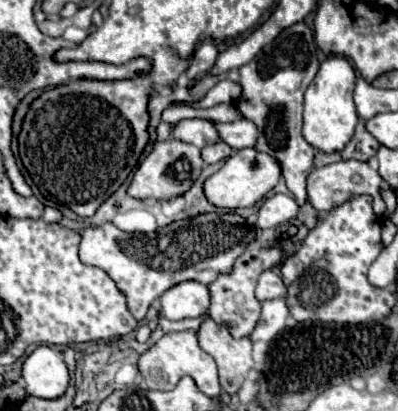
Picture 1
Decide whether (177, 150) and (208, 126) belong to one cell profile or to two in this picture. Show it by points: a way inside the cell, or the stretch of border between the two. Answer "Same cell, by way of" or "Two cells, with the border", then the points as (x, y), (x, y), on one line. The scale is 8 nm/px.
Two cells, with the border (172, 138), (179, 139), (179, 141), (185, 141), (185, 143), (190, 143), (191, 145), (195, 145), (195, 147), (201, 149)

